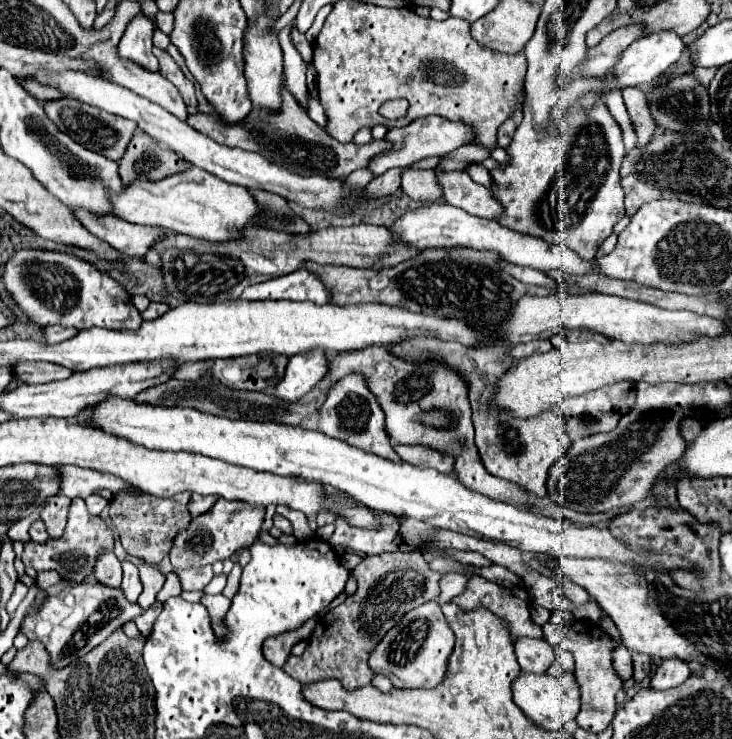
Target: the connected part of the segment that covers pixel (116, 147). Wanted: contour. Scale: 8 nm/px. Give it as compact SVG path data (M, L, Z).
M57 98L57 100L47 100L45 102L45 110L47 116L51 116L51 120L55 120L55 126L61 132L67 132L67 136L71 136L77 144L81 144L87 150L93 150L97 154L103 154L111 160L119 160L137 128L137 124L133 120L127 118L119 118L115 114L103 112L95 106L89 104L81 104L79 100L71 100L71 98Z

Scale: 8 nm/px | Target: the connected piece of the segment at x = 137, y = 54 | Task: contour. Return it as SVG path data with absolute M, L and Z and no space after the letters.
M143 14L133 18L119 42L119 56L123 56L123 60L131 60L147 68L149 72L159 72L159 62L151 52L153 48L151 36L153 36L153 22Z

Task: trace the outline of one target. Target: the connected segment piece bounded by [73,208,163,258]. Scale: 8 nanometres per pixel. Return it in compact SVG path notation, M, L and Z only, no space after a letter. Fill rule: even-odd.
M79 208L73 210L73 214L91 234L133 258L143 258L147 250L153 246L153 242L163 234L161 228L131 224L115 216L101 216Z

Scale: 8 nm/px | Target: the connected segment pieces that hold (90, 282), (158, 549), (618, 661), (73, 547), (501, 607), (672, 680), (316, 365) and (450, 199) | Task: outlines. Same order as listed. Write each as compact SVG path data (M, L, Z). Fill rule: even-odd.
M19 248L7 260L3 270L3 284L27 316L29 324L65 326L75 330L85 328L109 328L109 330L133 330L143 322L141 312L133 306L129 292L107 272L99 270L73 254L45 248Z
M121 492L115 502L109 504L109 516L119 532L121 544L133 558L143 558L151 564L159 564L165 554L171 550L171 542L181 532L187 522L191 520L191 514L187 510L187 502L191 498L191 492L181 492L175 498L153 498L147 494L127 494Z
M617 642L617 646L613 648L613 666L615 666L615 670L619 672L619 676L623 680L629 680L631 678L631 672L633 672L631 652L621 642Z
M75 498L71 502L71 508L69 508L69 522L67 522L65 534L61 538L57 538L57 540L49 538L43 544L37 544L37 542L25 544L23 564L35 568L37 572L41 572L41 570L55 570L65 580L83 582L87 576L93 574L95 558L105 548L109 548L109 550L113 548L113 534L111 534L111 530L101 520L101 516L91 516L89 514L83 498Z
M473 576L467 584L467 590L461 596L453 598L461 608L473 610L475 606L487 606L501 620L511 624L511 638L519 636L541 638L541 626L531 620L529 614L529 596L523 590L503 588L495 582L485 580L483 576Z
M663 660L661 666L657 666L653 678L651 678L651 686L657 690L667 690L673 686L683 684L687 678L691 676L691 668L685 660Z
M311 350L289 358L283 378L275 386L277 400L301 400L327 374L327 356L323 350Z
M449 172L449 174L437 174L439 184L443 186L445 200L451 206L457 206L473 216L481 218L499 218L503 212L503 204L493 198L491 190L471 180L471 176L461 172Z

